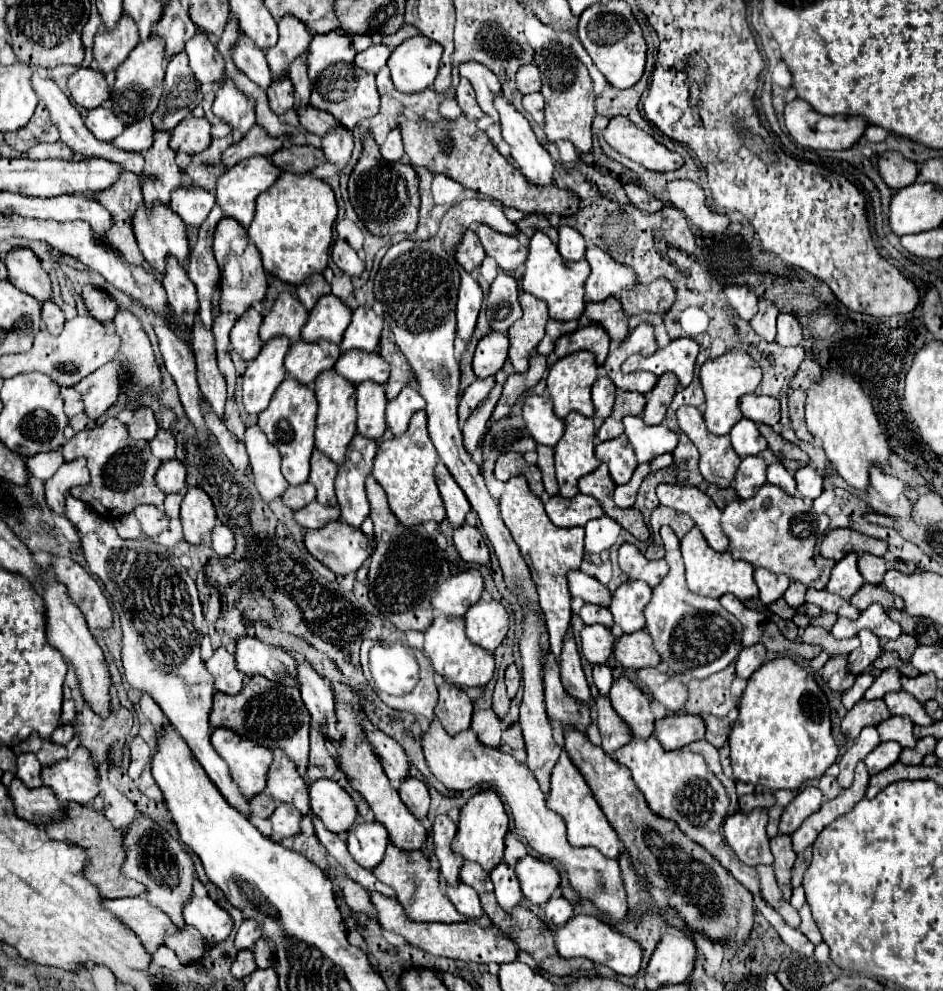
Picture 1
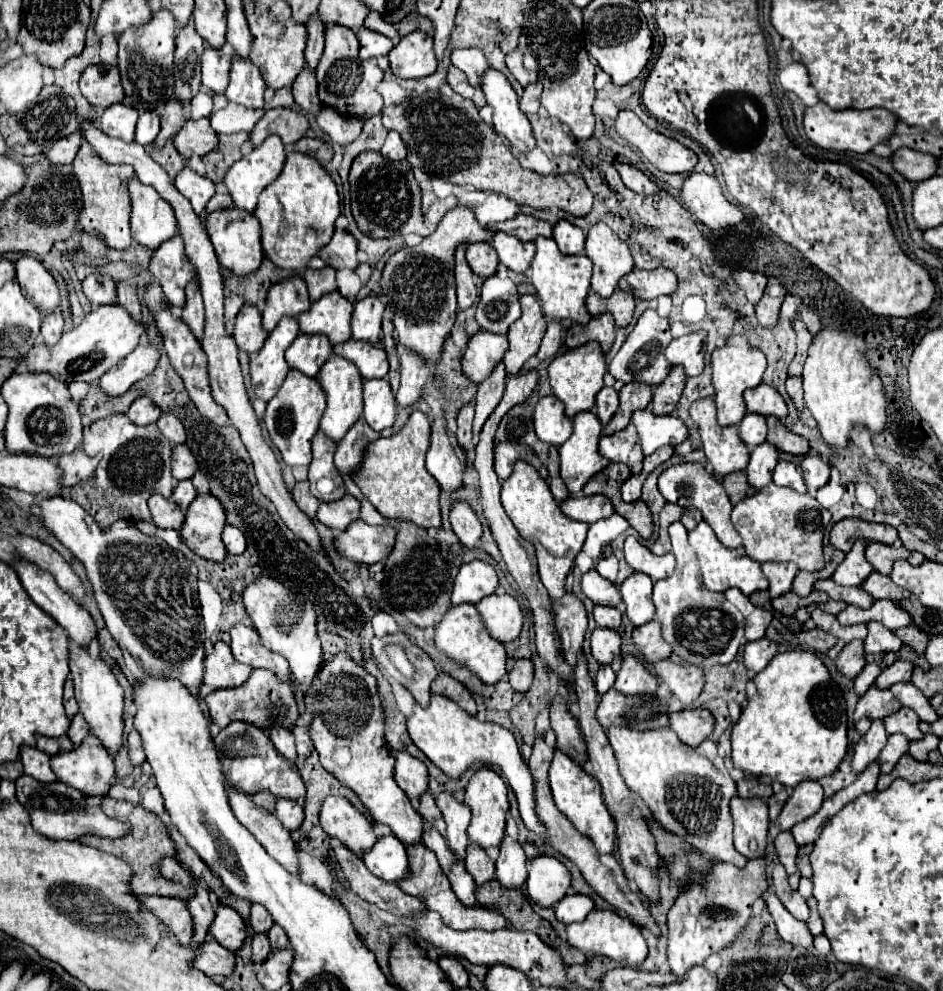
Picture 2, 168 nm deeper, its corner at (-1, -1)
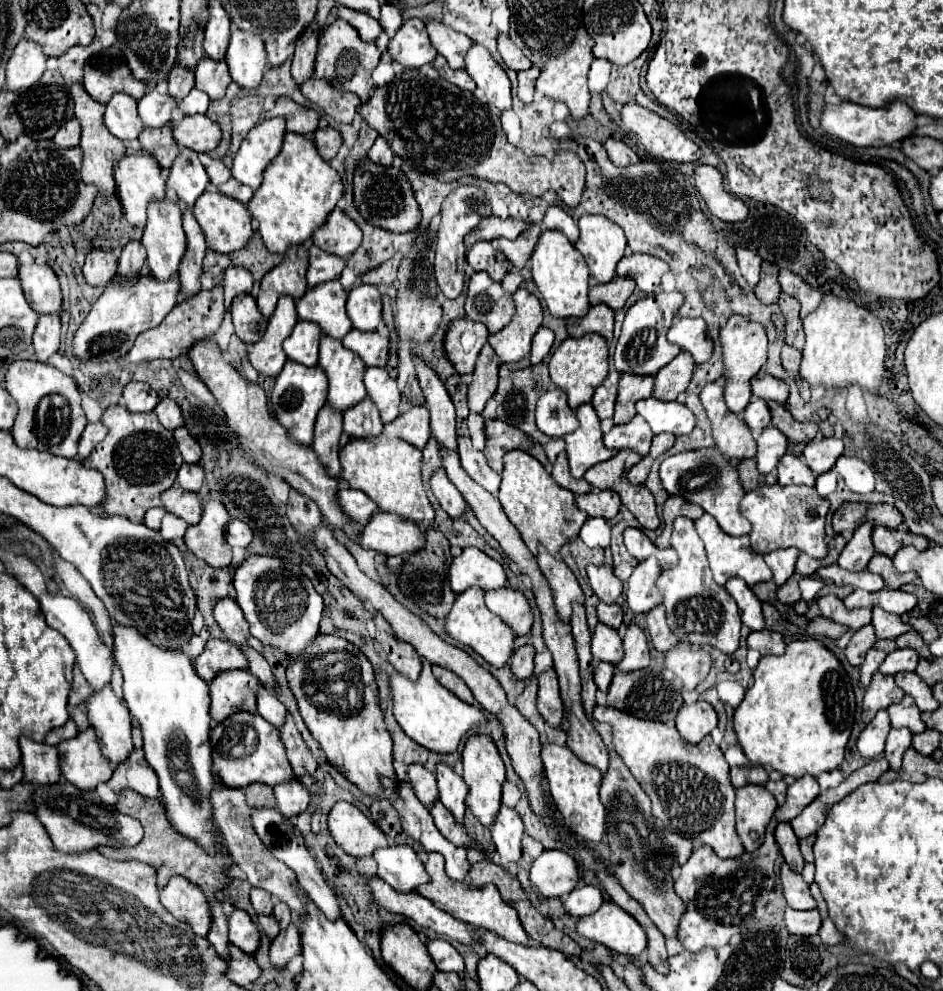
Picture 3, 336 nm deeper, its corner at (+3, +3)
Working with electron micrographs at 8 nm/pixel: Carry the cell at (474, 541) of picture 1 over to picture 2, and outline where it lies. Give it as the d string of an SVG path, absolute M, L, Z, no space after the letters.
M454 502L450 508L450 522L454 534L460 538L460 542L468 548L476 548L480 544L482 536L482 524L476 516L476 512L470 508L468 502Z

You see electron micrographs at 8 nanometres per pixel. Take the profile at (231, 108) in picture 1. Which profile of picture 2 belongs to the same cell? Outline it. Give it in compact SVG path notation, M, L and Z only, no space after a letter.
M238 54L232 56L232 72L230 84L226 88L226 98L236 104L244 104L246 108L262 108L264 104L264 78L252 62L242 62Z

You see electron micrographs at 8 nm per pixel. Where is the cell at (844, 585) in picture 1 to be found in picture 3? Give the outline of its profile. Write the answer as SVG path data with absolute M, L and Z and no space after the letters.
M870 522L862 524L852 540L844 546L840 558L838 558L838 566L850 572L860 572L866 570L870 558L874 556L874 546L872 546L872 526Z

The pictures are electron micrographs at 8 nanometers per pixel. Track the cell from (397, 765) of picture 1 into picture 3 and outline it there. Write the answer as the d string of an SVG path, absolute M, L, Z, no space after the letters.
M410 764L408 766L408 782L412 784L414 794L418 796L418 800L424 802L426 806L430 806L430 802L438 800L436 778L422 764Z

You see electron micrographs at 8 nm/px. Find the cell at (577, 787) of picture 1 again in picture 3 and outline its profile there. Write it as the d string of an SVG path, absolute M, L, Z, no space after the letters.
M546 746L542 748L542 762L544 762L544 770L546 770L546 780L548 780L548 788L552 794L552 800L562 816L564 826L574 832L578 838L584 838L586 842L594 842L598 844L604 836L604 824L606 824L606 812L604 806L598 798L598 788L602 782L602 774L598 768L582 762L580 758L576 758L568 746Z

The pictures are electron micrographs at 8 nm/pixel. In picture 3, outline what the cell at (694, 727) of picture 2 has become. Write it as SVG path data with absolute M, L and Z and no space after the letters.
M704 700L682 704L676 716L676 728L680 736L690 744L698 744L704 736L708 736L716 728L716 724L718 724L718 716L714 708Z

